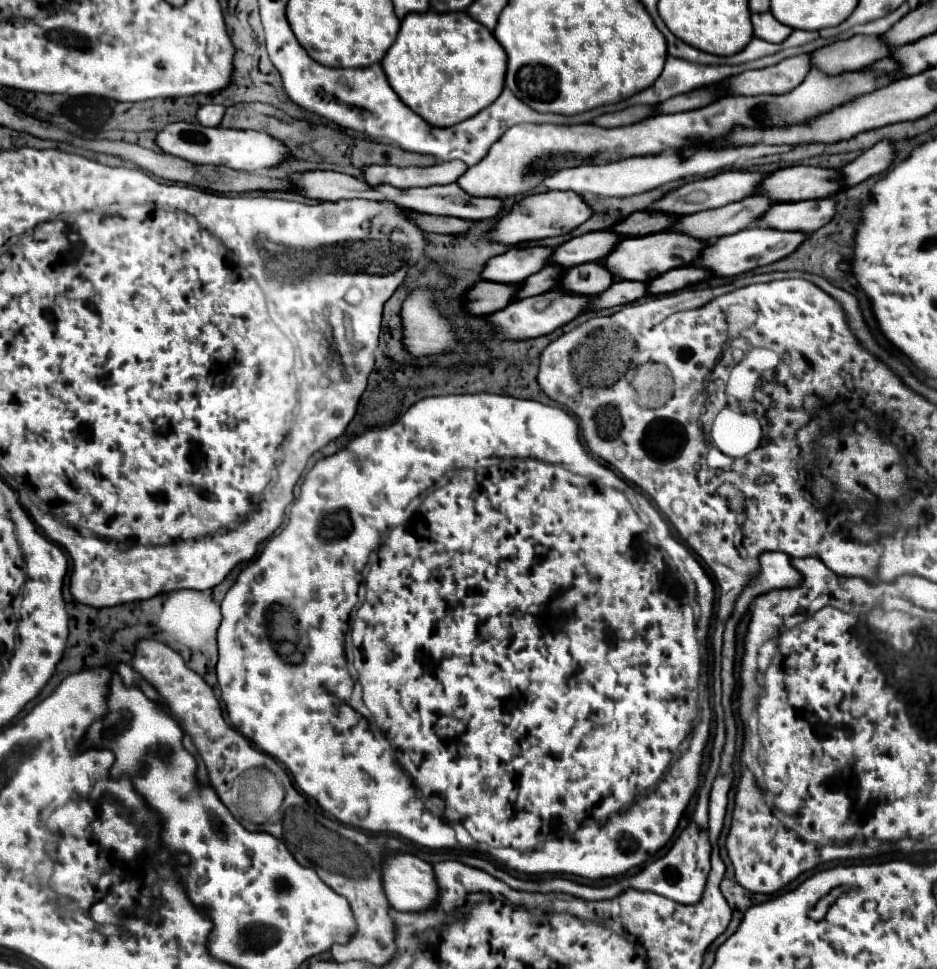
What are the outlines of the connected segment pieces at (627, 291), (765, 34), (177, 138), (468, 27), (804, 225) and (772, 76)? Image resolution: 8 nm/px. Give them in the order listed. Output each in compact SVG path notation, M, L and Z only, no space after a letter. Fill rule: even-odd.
M619 280L609 290L605 290L605 294L601 294L601 298L597 298L597 302L593 302L593 306L589 306L589 310L601 310L601 308L611 308L611 306L631 304L639 298L649 296L647 288L649 288L647 282Z
M771 12L751 14L751 22L753 22L753 34L757 38L765 40L765 42L779 44L779 42L783 42L791 34L791 28L781 24L781 22L777 22Z
M175 122L167 124L163 130L157 132L155 138L157 146L171 156L183 158L193 164L213 164L213 166L229 166L233 170L259 170L279 164L287 156L287 148L267 136L265 132L253 132L253 130L231 130L231 128L203 128L201 124L193 122Z
M465 12L453 14L407 14L397 40L381 60L383 72L415 114L433 126L453 126L495 102L503 90L505 52L485 26L473 22Z
M801 200L801 202L781 202L775 204L759 222L765 228L779 230L801 230L811 234L819 230L835 216L835 200Z
M799 54L785 58L783 62L763 68L747 70L725 80L729 96L757 96L757 94L785 94L793 86L799 86L811 70L811 54Z

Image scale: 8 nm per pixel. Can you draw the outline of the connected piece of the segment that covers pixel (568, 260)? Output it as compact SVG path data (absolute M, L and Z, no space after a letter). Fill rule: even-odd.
M613 230L603 232L589 232L579 238L571 238L569 242L561 244L551 258L551 264L561 264L565 268L573 268L585 262L601 262L609 252L615 250L617 242L621 242L623 236L615 234Z

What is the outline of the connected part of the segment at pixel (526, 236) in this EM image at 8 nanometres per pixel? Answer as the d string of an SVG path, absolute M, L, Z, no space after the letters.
M575 192L535 194L535 196L527 196L521 202L517 202L515 208L495 224L495 228L489 232L489 238L505 246L515 246L519 242L531 242L531 240L541 240L549 236L569 234L571 230L587 222L591 216L593 216L591 206L585 204L585 200Z

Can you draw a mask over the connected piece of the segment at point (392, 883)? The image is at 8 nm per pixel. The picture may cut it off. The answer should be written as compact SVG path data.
M397 854L385 866L385 892L399 912L425 912L437 904L439 886L433 866L413 854Z

